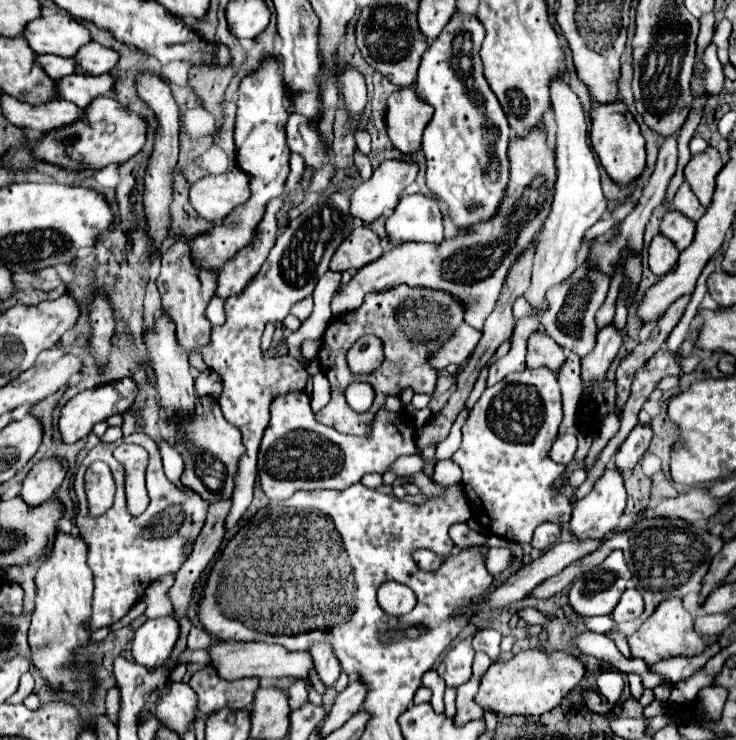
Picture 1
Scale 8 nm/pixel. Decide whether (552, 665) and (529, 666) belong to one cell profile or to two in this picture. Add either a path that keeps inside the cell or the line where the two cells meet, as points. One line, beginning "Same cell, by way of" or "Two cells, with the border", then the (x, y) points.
Same cell, by way of (540, 666)

